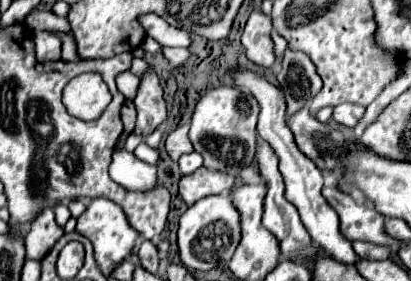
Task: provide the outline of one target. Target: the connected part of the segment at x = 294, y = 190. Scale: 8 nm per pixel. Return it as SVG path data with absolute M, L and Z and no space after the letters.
M238 67L234 71L234 79L236 79L236 85L240 85L240 87L244 85L256 97L256 101L260 105L258 135L276 153L276 157L280 161L280 173L282 173L284 183L286 183L286 199L290 199L290 203L298 209L304 227L310 231L310 237L322 249L322 253L328 255L330 259L334 259L338 263L344 263L344 265L356 265L360 261L360 257L354 253L352 243L340 233L338 213L328 205L328 201L320 193L322 191L320 169L306 155L302 155L302 151L296 147L294 133L290 131L290 127L286 123L286 103L284 103L280 91L272 83L268 83L264 77L260 77L254 71L248 71L244 67Z

